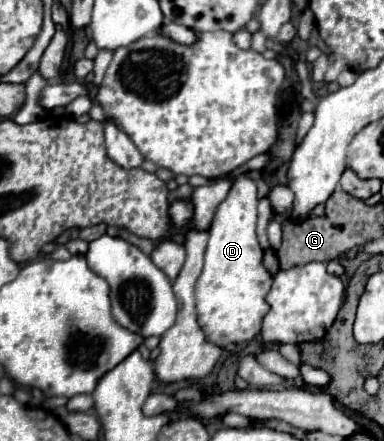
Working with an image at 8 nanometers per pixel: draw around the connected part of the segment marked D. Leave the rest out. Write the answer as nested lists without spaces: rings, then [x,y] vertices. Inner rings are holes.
[[[240,173],[232,181],[232,189],[226,199],[218,205],[210,225],[204,271],[196,283],[196,311],[208,341],[220,347],[252,341],[260,333],[262,319],[270,311],[266,295],[274,277],[262,263],[264,251],[256,239],[256,205],[256,183],[248,173]]]

